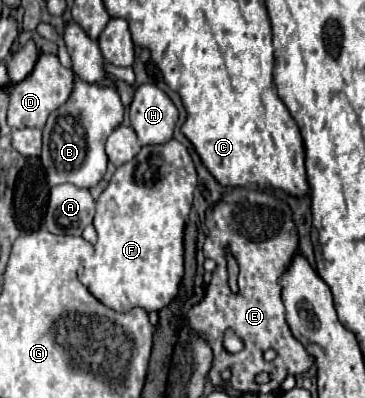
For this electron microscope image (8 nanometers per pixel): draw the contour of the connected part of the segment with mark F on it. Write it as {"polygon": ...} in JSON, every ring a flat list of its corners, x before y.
{"polygon":[[176,139,160,145,144,145,140,153,116,169,106,189,96,201,94,227,98,241,94,245,94,255,78,267,80,283,106,307,124,313,132,307,142,307,146,311,160,311,168,305,176,293,184,275,184,225,192,207,192,193,196,187,196,169,186,147]]}

